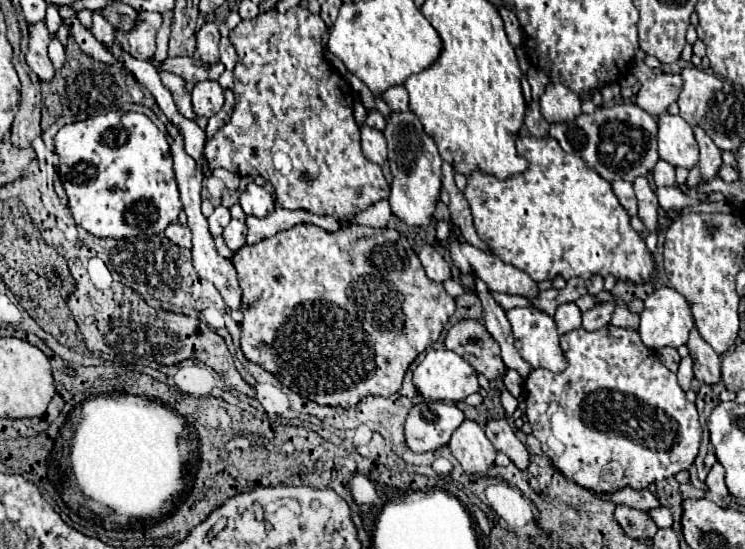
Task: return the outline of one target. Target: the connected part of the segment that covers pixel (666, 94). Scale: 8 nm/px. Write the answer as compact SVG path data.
M637 59L632 62L630 72L641 83L641 88L635 96L635 104L651 116L663 114L669 108L669 104L677 100L681 92L683 82L679 74L659 74L657 76L643 60Z

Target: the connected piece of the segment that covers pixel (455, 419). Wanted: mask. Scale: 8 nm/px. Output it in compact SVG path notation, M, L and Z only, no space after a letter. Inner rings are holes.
M415 404L405 422L405 440L413 452L427 452L445 446L451 434L463 424L465 414L455 404Z

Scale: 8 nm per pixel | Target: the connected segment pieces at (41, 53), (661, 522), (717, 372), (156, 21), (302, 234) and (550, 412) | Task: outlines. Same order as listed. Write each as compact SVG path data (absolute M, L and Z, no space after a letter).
M45 20L31 26L31 38L29 38L29 50L27 50L27 64L29 68L39 76L39 80L51 80L53 78L53 64L47 56L47 44L51 36L47 30Z
M659 506L655 510L649 510L649 514L651 514L651 518L655 520L655 524L659 528L671 528L673 526L673 514L665 506Z
M693 328L689 334L687 348L693 358L693 372L695 378L705 384L715 384L721 380L721 360L715 350L701 338L699 330Z
M139 12L131 30L115 30L115 44L137 60L151 60L155 54L155 36L161 28L159 12Z
M297 224L291 230L283 230L271 238L261 240L253 246L243 246L239 252L233 254L231 262L235 264L239 284L243 288L243 322L241 322L241 350L245 358L261 364L267 372L271 372L281 384L285 384L289 390L327 406L341 406L351 408L361 398L373 394L373 396L391 396L401 388L403 376L409 368L409 364L429 346L433 344L439 334L443 332L443 326L455 312L455 300L449 296L441 284L435 284L433 280L427 280L423 266L415 254L415 250L409 246L405 236L401 236L393 228L369 228L369 226L357 226L351 224L347 228L341 228L337 232L325 232L323 228L317 228L313 224Z
M613 324L595 332L577 328L561 336L561 348L567 358L567 368L559 374L541 368L531 370L523 390L527 404L525 414L533 428L533 436L541 442L551 464L567 480L593 490L595 494L617 492L625 486L643 490L693 464L701 442L697 408L685 398L677 376L667 370L659 358L651 358L653 352L641 342L637 330L617 328Z

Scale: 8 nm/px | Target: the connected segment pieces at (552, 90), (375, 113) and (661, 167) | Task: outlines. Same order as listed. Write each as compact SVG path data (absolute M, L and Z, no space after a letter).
M549 84L539 102L547 122L567 122L581 112L581 98L563 84Z
M369 110L365 124L367 124L369 128L375 128L375 130L381 130L381 132L383 132L383 128L385 128L385 118L383 118L383 114L381 114L379 110Z
M659 160L653 168L653 180L655 186L675 186L675 168L671 164L667 164L665 160Z

